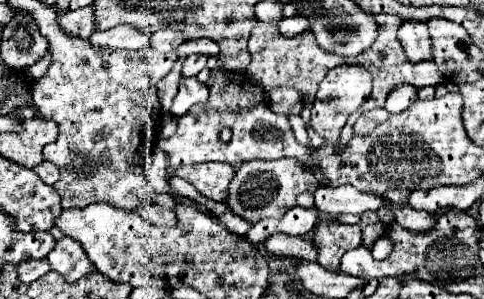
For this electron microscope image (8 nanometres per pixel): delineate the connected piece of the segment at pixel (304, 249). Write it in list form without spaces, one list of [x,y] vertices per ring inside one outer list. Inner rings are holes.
[[[285,233],[271,235],[263,243],[265,251],[275,257],[293,257],[293,259],[317,259],[317,249],[313,247],[311,239],[307,237],[291,237]]]

